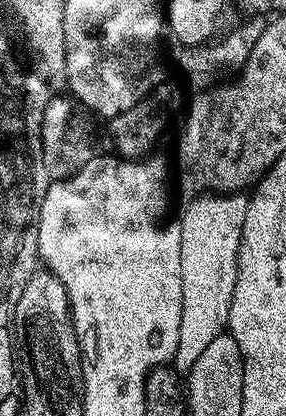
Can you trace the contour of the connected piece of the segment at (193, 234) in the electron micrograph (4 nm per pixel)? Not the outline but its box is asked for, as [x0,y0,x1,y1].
[173,194,249,374]

